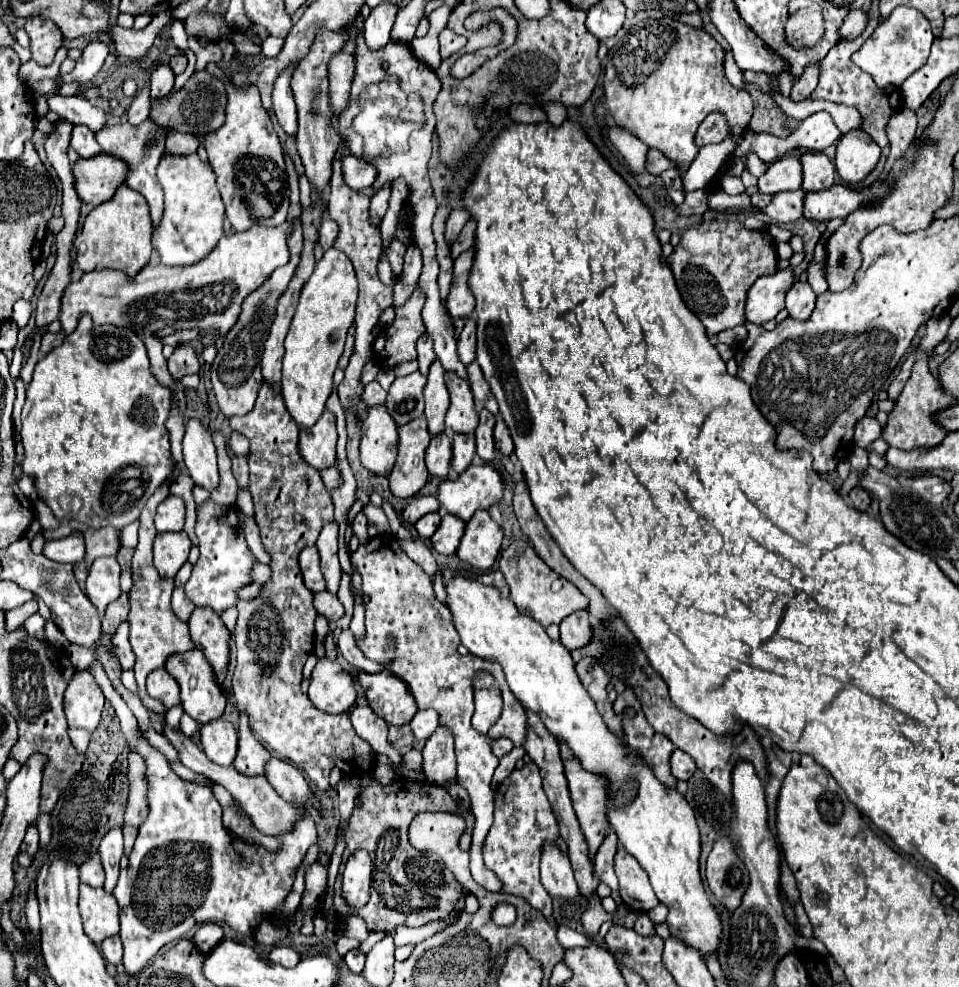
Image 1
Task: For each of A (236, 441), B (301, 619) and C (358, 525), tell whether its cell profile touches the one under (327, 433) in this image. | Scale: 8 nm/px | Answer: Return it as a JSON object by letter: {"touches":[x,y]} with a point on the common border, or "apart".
{"A":"apart","B":{"touches":[301,455]},"C":"apart"}

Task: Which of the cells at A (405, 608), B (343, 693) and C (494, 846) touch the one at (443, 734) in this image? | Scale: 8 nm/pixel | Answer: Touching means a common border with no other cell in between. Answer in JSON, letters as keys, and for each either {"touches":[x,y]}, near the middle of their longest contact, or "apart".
{"A":{"touches":[454,747]},"B":"apart","C":"apart"}

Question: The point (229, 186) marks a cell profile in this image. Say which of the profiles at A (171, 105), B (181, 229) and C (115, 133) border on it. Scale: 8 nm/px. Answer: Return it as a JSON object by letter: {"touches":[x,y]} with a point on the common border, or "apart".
{"A":{"touches":[224,113]},"B":{"touches":[220,195]},"C":{"touches":[165,141]}}

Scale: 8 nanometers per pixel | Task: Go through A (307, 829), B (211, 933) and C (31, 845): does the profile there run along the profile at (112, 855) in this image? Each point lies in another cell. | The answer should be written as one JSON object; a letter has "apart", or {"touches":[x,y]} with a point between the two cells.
{"A":{"touches":[116,882]},"B":"apart","C":"apart"}

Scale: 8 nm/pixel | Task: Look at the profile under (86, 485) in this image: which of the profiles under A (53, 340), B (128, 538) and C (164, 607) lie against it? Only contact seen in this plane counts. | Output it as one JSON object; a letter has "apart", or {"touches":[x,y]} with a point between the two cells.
{"A":{"touches":[56,346]},"B":{"touches":[128,524]},"C":{"touches":[150,498]}}

